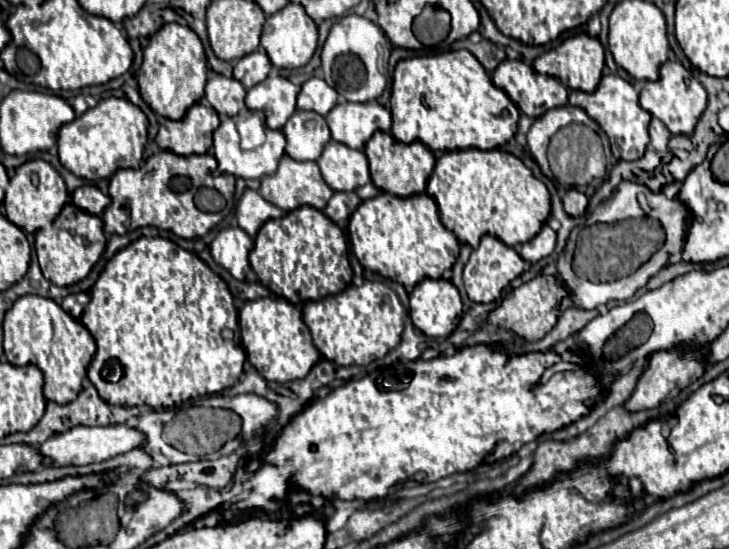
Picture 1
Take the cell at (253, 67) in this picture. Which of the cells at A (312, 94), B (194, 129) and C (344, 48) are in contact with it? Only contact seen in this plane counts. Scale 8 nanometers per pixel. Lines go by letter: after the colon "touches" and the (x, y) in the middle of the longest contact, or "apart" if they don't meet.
A: apart
B: apart
C: apart

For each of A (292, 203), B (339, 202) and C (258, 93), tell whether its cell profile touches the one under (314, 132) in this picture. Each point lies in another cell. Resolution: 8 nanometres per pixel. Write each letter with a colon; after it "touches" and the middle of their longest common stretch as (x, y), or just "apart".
A: touches (299, 160)
B: apart
C: touches (287, 119)

